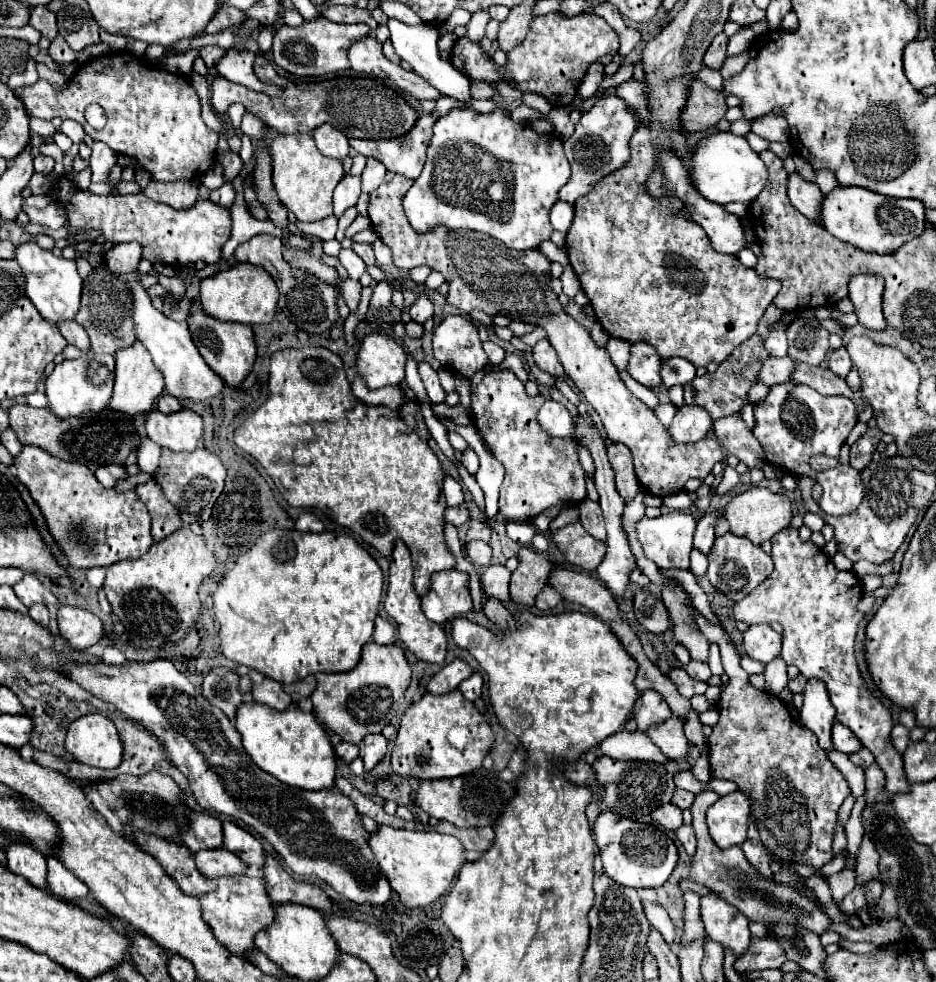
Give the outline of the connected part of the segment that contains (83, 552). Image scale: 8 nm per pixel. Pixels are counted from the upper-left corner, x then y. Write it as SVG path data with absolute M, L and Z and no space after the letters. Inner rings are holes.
M33 445L23 447L15 457L15 467L19 481L31 491L51 535L73 567L107 567L123 559L137 559L153 545L151 519L145 503L137 499L135 487L129 491L103 487L89 467L57 459Z

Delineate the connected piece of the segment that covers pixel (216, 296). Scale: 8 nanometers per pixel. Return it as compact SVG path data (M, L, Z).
M235 263L213 277L201 281L201 307L207 315L219 321L235 321L235 323L271 323L277 311L277 285L269 271L251 263Z

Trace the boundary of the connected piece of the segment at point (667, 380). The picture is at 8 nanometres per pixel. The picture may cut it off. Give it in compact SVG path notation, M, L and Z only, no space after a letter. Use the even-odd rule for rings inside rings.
M671 357L661 361L661 379L665 387L673 385L685 385L695 377L695 365L681 359L681 357Z

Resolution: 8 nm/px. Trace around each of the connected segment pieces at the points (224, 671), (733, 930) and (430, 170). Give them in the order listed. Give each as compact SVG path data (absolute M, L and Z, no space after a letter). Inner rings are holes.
M215 667L203 679L203 697L219 707L231 721L235 721L237 707L243 703L237 685L239 675L229 667Z
M711 893L701 897L701 915L705 923L705 933L723 949L733 951L735 957L741 957L749 949L751 921L745 919L741 911L729 907L729 903L721 901L717 895Z
M455 109L435 121L423 173L405 193L403 209L409 223L419 233L427 233L437 227L471 229L503 241L509 249L535 249L553 233L549 209L557 201L561 185L569 181L569 175L571 169L563 153L563 141L557 135L539 135L523 123L513 123L505 109L497 109L493 113Z

